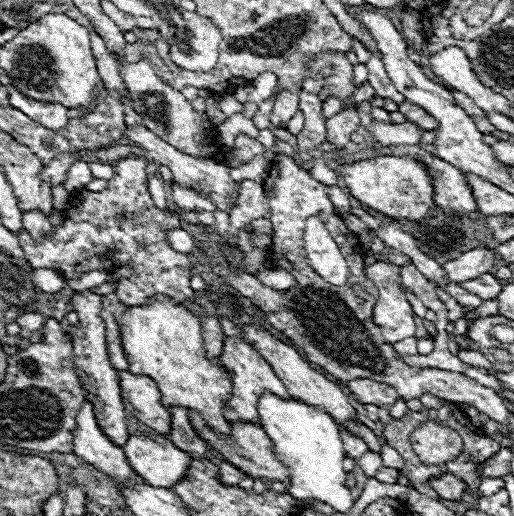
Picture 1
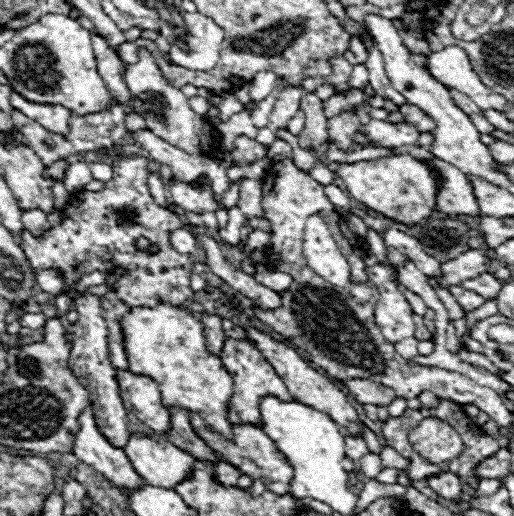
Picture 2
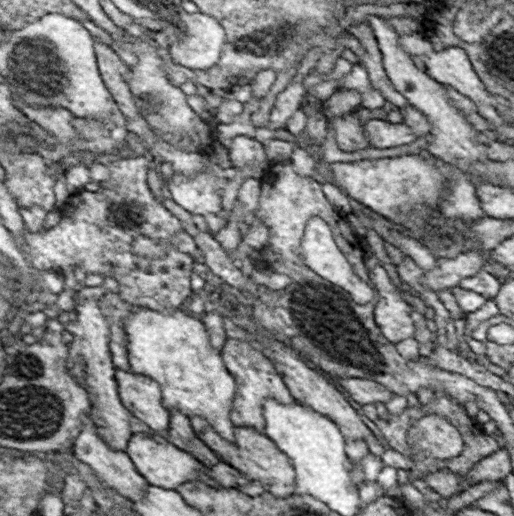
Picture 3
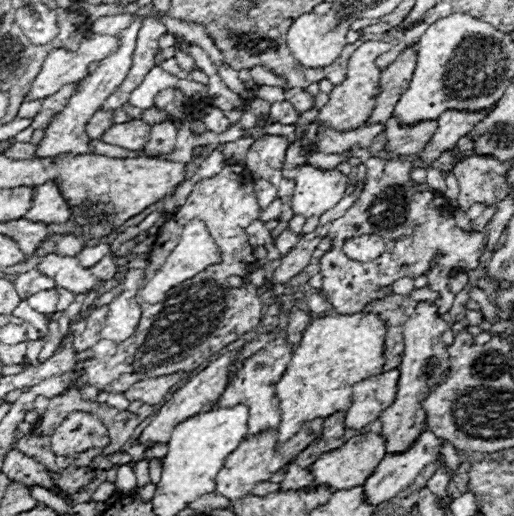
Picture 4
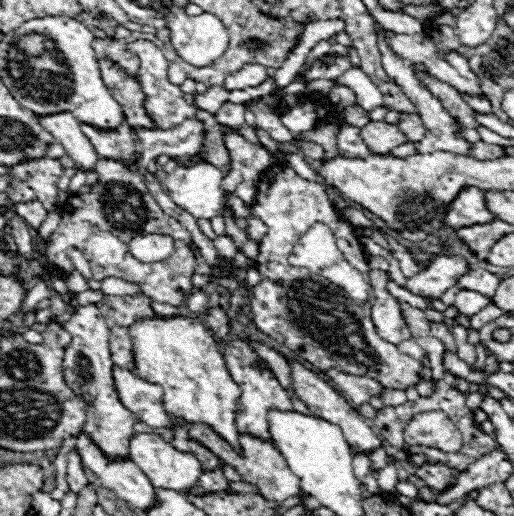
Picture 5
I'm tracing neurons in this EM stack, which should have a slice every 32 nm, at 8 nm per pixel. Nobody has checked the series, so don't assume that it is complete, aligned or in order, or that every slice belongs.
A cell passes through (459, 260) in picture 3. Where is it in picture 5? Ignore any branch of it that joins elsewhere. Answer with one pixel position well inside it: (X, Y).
(445, 272)

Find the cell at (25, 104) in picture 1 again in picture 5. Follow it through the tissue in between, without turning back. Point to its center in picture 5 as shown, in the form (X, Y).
(64, 127)

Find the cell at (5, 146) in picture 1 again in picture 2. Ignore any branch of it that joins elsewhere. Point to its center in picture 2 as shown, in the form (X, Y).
(24, 169)

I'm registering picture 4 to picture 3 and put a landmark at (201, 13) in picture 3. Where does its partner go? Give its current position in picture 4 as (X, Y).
(312, 13)

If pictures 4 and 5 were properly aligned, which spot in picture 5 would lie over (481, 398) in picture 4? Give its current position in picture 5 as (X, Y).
(32, 398)

